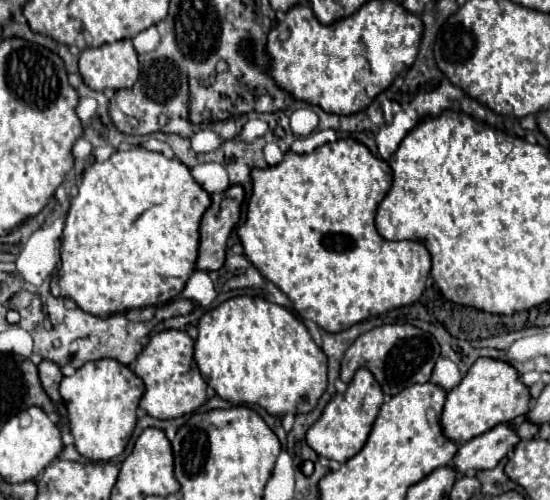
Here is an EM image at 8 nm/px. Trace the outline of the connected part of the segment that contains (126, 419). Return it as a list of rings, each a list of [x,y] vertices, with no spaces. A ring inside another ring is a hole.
[[[100,359],[84,363],[72,377],[60,383],[60,395],[68,409],[70,433],[78,453],[90,461],[110,461],[118,457],[134,431],[138,401],[144,393],[144,383],[118,361]]]

